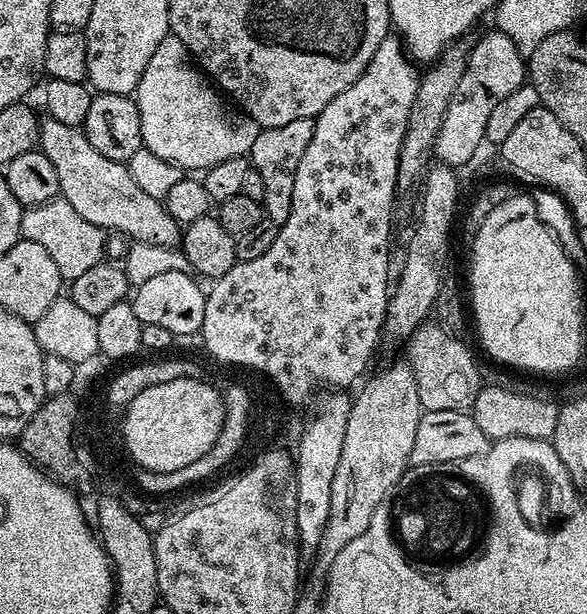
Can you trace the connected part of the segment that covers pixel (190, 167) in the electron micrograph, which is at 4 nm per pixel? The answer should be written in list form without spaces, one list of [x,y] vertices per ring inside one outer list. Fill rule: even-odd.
[[[170,33],[149,57],[133,98],[141,117],[143,147],[187,173],[203,173],[221,161],[250,156],[261,130],[253,117],[236,109],[216,90],[185,45]]]

